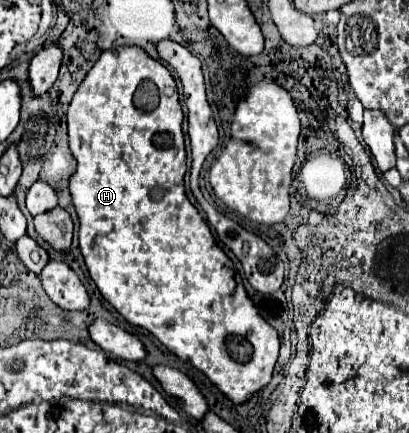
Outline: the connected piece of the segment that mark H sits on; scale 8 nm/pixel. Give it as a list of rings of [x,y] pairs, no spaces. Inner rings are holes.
[[[118,47],[100,55],[68,109],[70,149],[78,161],[76,173],[70,179],[70,193],[80,219],[80,251],[102,297],[128,323],[150,331],[182,361],[202,371],[234,405],[242,405],[270,383],[280,337],[258,315],[244,285],[236,283],[236,267],[230,257],[222,249],[214,251],[216,241],[206,221],[186,197],[182,119],[176,81],[164,65],[148,57],[140,47]],[[144,79],[154,81],[160,93],[160,105],[152,113],[138,111],[132,101],[136,87]]]

